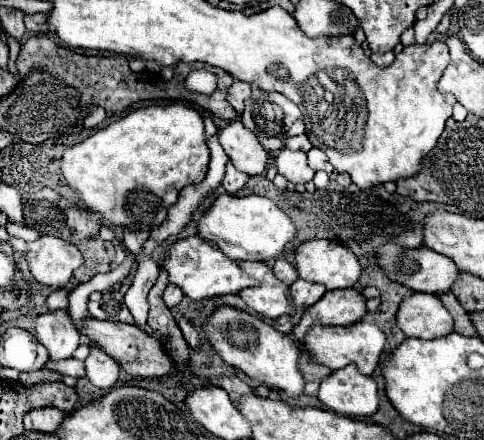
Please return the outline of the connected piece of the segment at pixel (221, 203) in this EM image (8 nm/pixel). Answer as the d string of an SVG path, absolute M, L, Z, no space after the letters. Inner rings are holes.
M221 194L209 206L209 210L197 222L199 238L219 246L225 256L231 260L259 260L269 262L275 260L285 244L289 244L295 236L295 226L291 218L269 198L261 198L257 194L249 196L231 196Z

